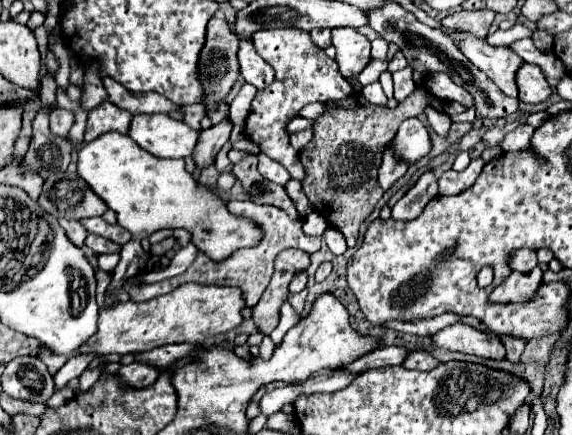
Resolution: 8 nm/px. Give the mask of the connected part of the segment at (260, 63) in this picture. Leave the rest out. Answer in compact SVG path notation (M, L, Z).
M241 41L241 49L239 49L239 71L243 75L243 79L251 85L255 85L257 89L265 89L273 83L273 69L271 65L255 51L253 43L249 41Z

